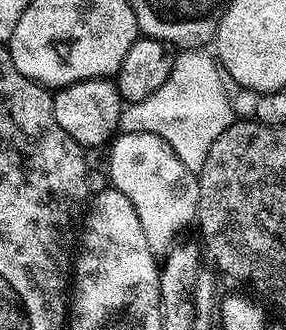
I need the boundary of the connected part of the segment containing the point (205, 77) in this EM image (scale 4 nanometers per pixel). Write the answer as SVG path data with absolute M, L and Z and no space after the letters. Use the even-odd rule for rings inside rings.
M183 49L173 59L170 77L142 102L128 104L120 114L123 132L158 134L188 169L198 172L218 135L235 123L226 94L226 80L215 55L207 49Z

